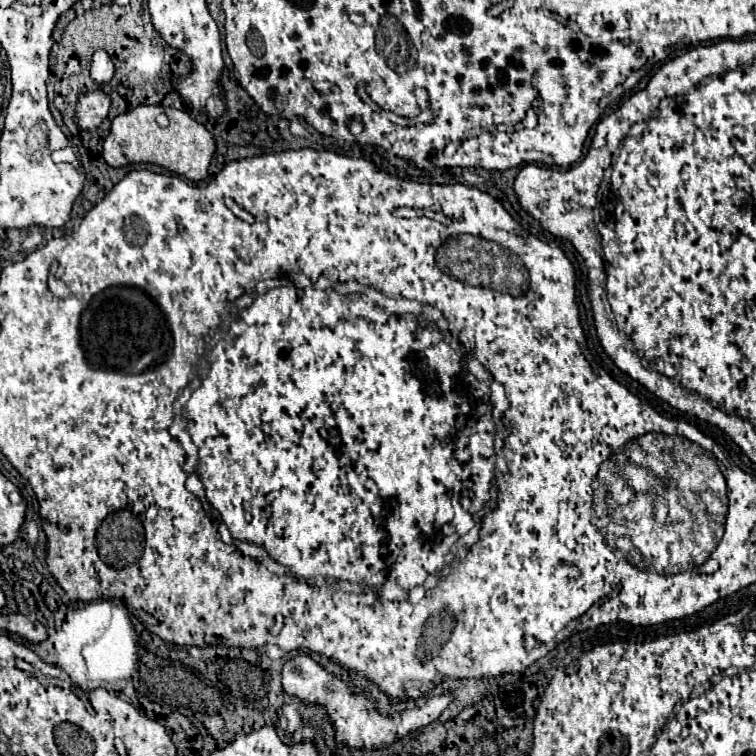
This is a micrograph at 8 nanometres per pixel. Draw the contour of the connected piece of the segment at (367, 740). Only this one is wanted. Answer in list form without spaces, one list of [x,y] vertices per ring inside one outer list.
[[[298,654],[284,664],[282,670],[282,688],[288,696],[296,696],[300,702],[308,706],[322,706],[326,710],[328,722],[334,728],[334,738],[340,746],[348,746],[350,750],[384,750],[404,738],[408,732],[414,732],[426,724],[438,720],[442,710],[450,704],[450,696],[434,696],[428,698],[424,706],[404,710],[398,716],[382,716],[378,710],[372,710],[372,702],[358,690],[348,688],[340,678],[328,674],[320,668],[308,654]]]

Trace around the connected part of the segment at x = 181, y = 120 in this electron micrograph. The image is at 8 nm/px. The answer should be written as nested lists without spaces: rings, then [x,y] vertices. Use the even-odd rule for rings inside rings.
[[[136,106],[134,110],[118,114],[112,120],[110,134],[104,140],[102,156],[114,168],[120,168],[132,162],[150,162],[170,172],[176,172],[188,180],[198,182],[206,178],[214,150],[216,146],[214,146],[212,134],[200,122],[190,118],[186,112],[176,108],[162,108],[162,106]],[[162,112],[168,114],[166,128],[158,126],[156,122],[156,116]]]

